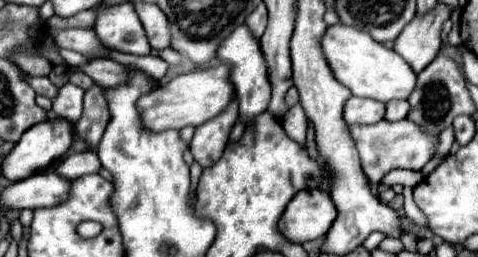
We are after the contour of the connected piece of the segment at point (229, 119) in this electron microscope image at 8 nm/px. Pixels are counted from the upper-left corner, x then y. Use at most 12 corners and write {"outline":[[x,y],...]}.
{"outline":[[237,97],[195,129],[189,149],[201,167],[213,165],[239,117]]}

